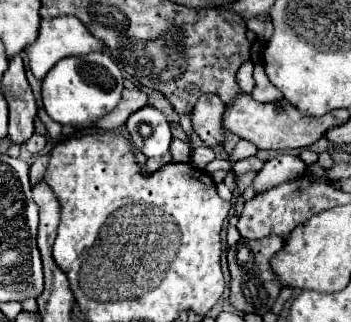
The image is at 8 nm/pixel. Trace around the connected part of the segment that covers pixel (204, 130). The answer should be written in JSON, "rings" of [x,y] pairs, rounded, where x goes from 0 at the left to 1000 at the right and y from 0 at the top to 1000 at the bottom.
{"rings":[[[578,292],[544,348],[550,404],[595,460],[635,453],[641,441],[635,348],[641,348],[641,323],[613,292]]]}

